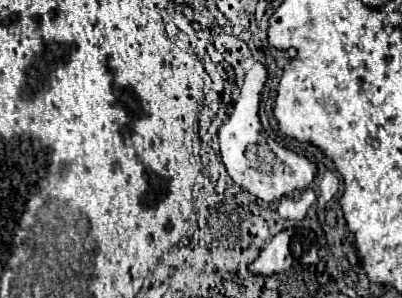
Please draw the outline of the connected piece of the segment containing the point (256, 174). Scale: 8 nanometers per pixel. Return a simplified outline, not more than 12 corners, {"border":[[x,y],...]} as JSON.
{"border":[[267,72],[245,74],[241,98],[219,128],[235,184],[263,202],[305,188],[317,170],[269,148],[257,114]]}

